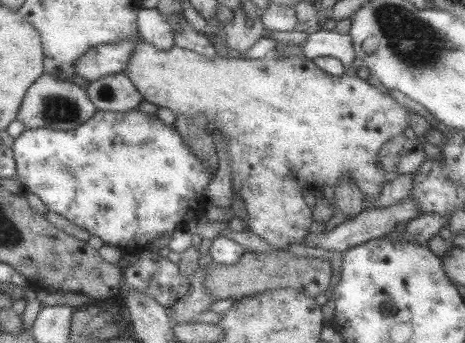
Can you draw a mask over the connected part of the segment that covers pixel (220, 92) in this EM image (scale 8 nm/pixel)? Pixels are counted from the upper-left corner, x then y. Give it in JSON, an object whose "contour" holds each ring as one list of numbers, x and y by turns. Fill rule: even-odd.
{"contour":[[147,42,137,44,133,51,129,54,127,65,123,69,125,74,135,86,135,89,144,97,145,101,153,103,157,107,166,107,177,116,197,116,201,114,206,117,206,120,213,122,215,129,221,130,227,144,227,151,229,154,229,163,231,164,231,185,234,193,239,193,245,205,247,212,246,219,248,221,247,229,251,230,253,234,261,237,266,244,270,245,270,249,281,250,285,246,291,244,301,244,306,233,309,229,309,224,312,222,312,211,307,206,307,203,301,196,301,191,313,187,321,187,327,183,334,189,336,181,341,176,352,177,362,193,362,199,371,202,372,205,376,202,376,197,380,192,381,186,385,181,379,173,377,173,377,166,375,163,375,154,377,150,389,139,396,135,403,134,402,130,407,126,408,113,411,111,406,110,400,106,389,96,386,90,382,90,372,80,365,81,356,76,355,73,344,73,343,75,331,76,319,70,310,59,299,58,297,56,288,57,272,57,272,54,266,53,262,58,247,59,247,58,221,58,215,55,213,58,208,58,193,51,181,49,175,45,166,50,154,48,153,45]]}

